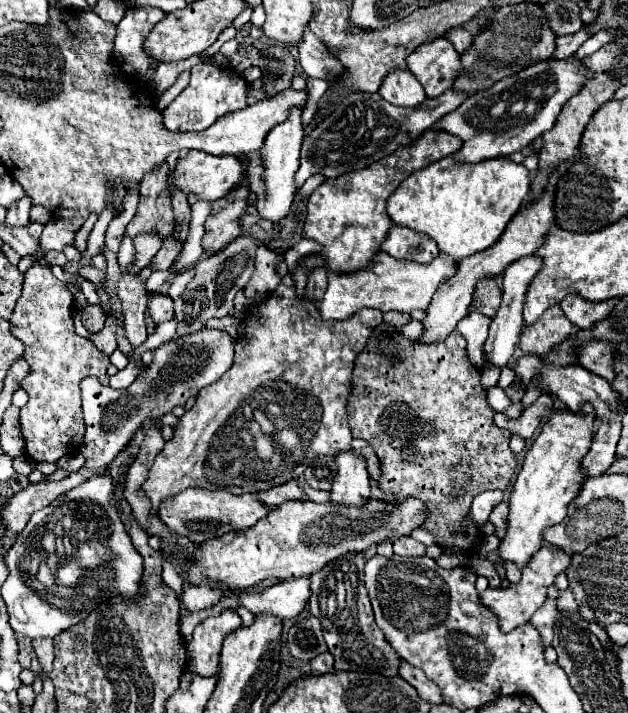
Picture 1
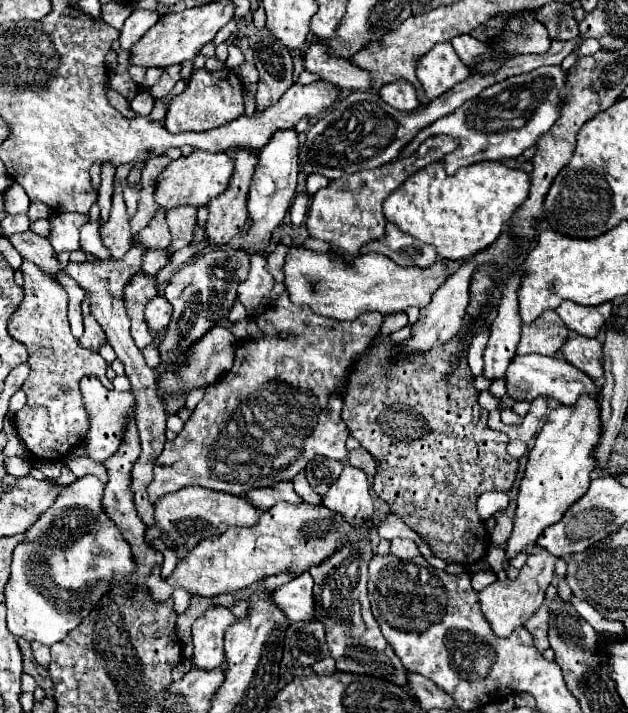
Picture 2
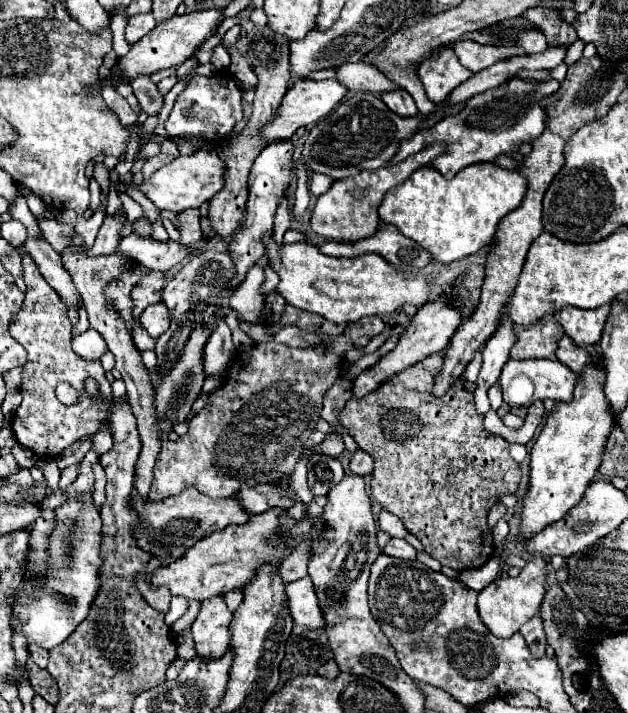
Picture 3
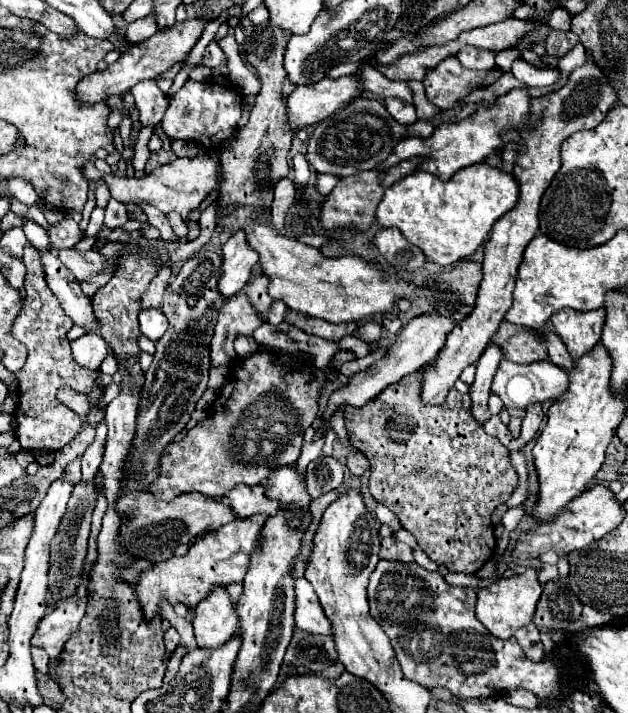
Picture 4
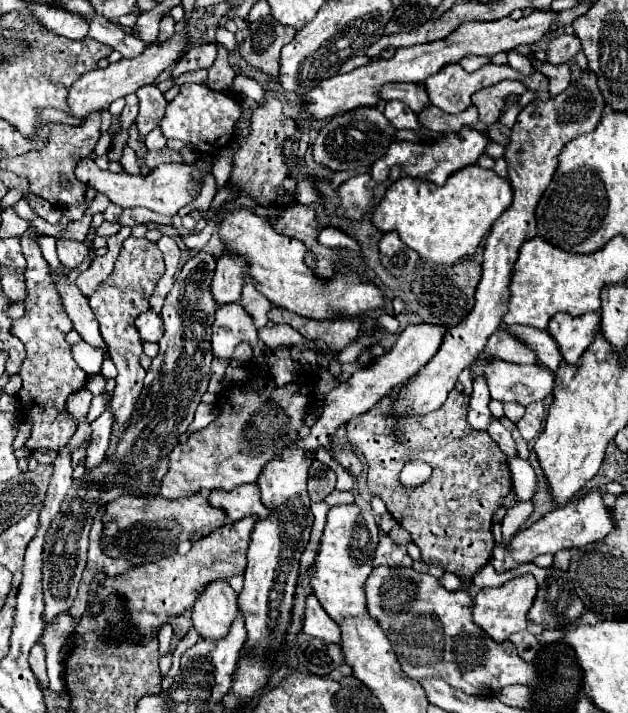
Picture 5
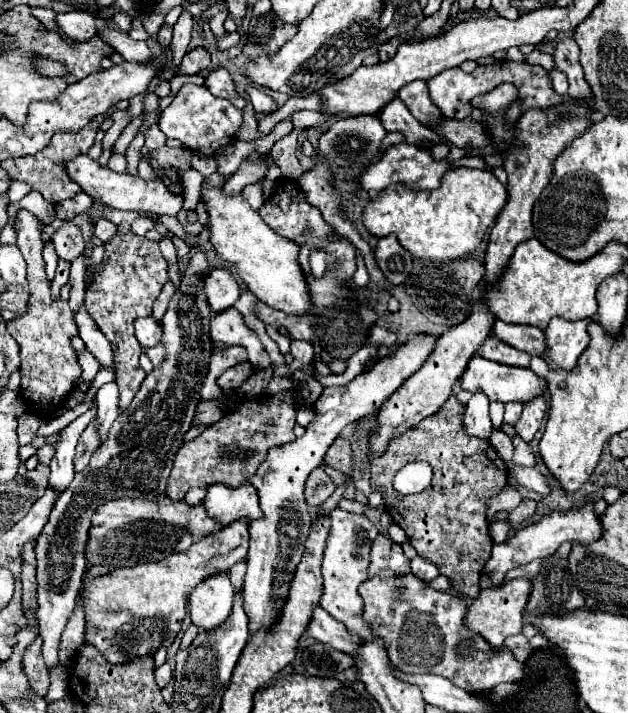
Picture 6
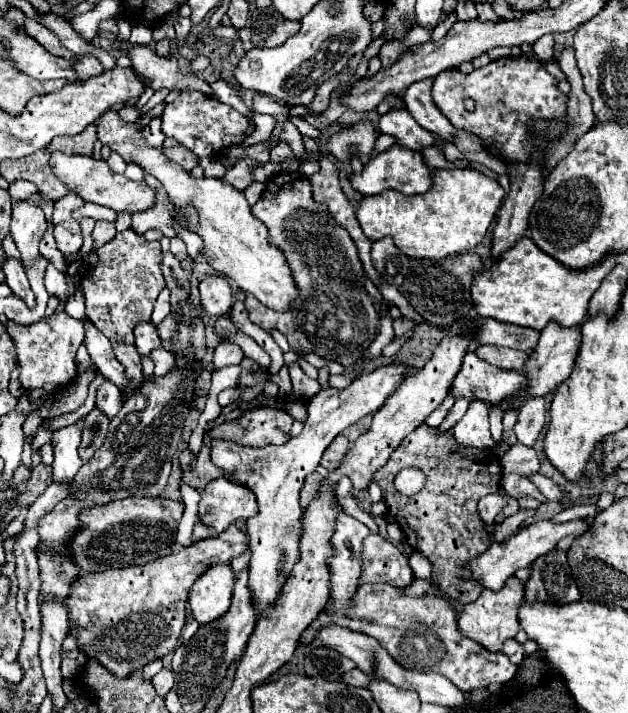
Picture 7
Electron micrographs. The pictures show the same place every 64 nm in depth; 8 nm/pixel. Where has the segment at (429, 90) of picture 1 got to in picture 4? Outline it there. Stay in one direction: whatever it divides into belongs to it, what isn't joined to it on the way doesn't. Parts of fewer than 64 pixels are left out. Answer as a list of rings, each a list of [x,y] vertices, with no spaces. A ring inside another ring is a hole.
[[[444,58],[436,70],[428,70],[422,82],[428,100],[444,110],[452,108],[458,100],[464,100],[474,86],[492,80],[496,80],[494,72],[472,72],[462,68],[458,58]]]

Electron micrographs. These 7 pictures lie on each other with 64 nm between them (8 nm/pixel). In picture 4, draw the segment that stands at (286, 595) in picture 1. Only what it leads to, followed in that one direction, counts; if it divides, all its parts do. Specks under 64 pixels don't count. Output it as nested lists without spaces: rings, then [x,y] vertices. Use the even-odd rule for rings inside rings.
[[[306,578],[294,582],[296,590],[296,626],[310,634],[332,634],[332,626],[322,612],[322,606],[312,590],[312,584]]]

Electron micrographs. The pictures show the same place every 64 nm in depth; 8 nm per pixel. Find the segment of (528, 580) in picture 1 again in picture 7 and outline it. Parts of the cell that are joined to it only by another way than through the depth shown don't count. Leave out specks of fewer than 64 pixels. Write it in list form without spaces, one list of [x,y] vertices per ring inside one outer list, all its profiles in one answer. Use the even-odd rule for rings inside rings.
[[[510,576],[502,590],[494,592],[494,590],[484,588],[482,594],[478,596],[478,600],[464,606],[464,610],[460,612],[460,618],[458,618],[458,628],[464,636],[480,642],[484,648],[488,648],[492,652],[500,652],[504,640],[514,638],[520,630],[518,606],[522,606],[522,602],[524,602],[524,582],[518,580],[516,576]]]

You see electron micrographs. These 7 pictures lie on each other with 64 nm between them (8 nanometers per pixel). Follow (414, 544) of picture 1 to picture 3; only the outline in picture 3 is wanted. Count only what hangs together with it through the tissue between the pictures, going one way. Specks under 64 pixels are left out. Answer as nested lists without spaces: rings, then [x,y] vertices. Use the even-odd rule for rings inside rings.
[[[392,538],[392,540],[386,544],[384,554],[390,554],[390,556],[402,558],[402,560],[414,560],[414,558],[416,558],[416,550],[414,550],[406,540],[400,540],[400,538]]]

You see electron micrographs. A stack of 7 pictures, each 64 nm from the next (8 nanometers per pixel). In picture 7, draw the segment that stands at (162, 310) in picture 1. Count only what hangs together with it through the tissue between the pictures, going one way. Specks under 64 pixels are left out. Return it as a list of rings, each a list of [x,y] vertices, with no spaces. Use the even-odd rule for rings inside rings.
[[[138,322],[134,328],[134,336],[136,336],[136,348],[144,356],[162,344],[160,336],[156,334],[156,326],[152,322]]]

